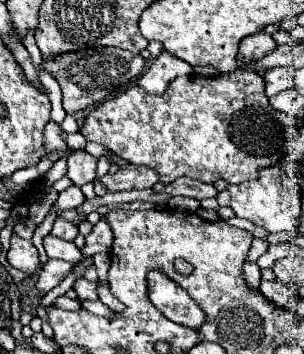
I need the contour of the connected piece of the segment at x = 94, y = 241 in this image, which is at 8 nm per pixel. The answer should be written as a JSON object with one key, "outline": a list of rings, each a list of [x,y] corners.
{"outline":[[[100,220],[100,222],[92,228],[92,232],[86,236],[86,244],[84,244],[84,248],[82,248],[82,262],[84,262],[86,258],[98,254],[98,252],[110,252],[110,250],[112,250],[112,238],[114,238],[114,234],[112,234],[108,222]]]}

